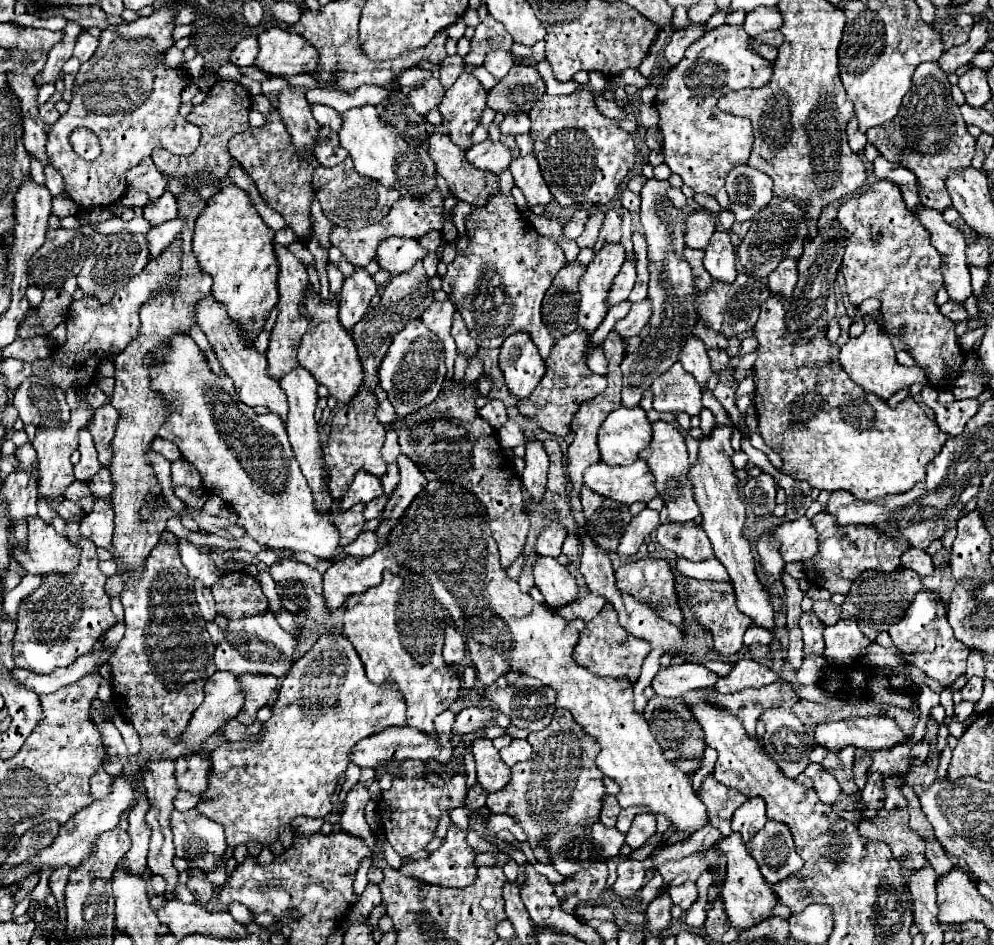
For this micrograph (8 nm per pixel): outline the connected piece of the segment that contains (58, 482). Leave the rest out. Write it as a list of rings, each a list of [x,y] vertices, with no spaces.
[[[80,402],[78,410],[72,410],[68,424],[64,424],[62,428],[38,428],[38,432],[36,432],[36,438],[34,438],[32,446],[36,448],[36,454],[38,454],[38,460],[36,460],[38,494],[40,494],[40,500],[44,500],[50,508],[56,508],[58,504],[62,504],[64,490],[76,480],[74,472],[72,472],[70,454],[78,448],[78,436],[76,436],[76,432],[80,428],[88,426],[88,422],[92,420],[92,414],[94,412],[88,406],[84,406],[84,402]]]

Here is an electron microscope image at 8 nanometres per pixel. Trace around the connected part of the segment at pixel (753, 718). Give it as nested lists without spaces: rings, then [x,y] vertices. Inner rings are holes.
[[[770,684],[770,686],[762,686],[754,690],[746,688],[734,694],[720,694],[716,688],[712,688],[710,696],[712,696],[714,706],[722,710],[726,708],[732,716],[738,716],[746,732],[761,746],[763,746],[763,739],[756,734],[756,722],[760,714],[772,708],[790,710],[798,702],[798,696],[792,692],[792,688],[784,684]]]

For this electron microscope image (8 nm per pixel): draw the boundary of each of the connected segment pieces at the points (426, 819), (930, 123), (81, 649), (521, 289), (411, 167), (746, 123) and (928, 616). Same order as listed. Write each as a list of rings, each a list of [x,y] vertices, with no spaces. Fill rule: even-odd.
[[[408,760],[400,764],[404,768],[404,774],[400,778],[394,776],[394,784],[388,792],[382,792],[380,804],[378,804],[378,814],[382,820],[382,828],[386,832],[388,842],[392,848],[402,856],[410,858],[418,850],[424,850],[432,838],[436,838],[438,830],[438,820],[444,812],[452,812],[458,806],[466,804],[468,796],[468,786],[466,786],[466,774],[454,774],[448,778],[448,782],[438,788],[428,782],[424,782],[424,762],[420,760]]]
[[[922,62],[916,68],[912,76],[912,88],[904,96],[894,120],[884,126],[870,128],[866,138],[868,144],[876,146],[886,160],[908,168],[918,180],[920,202],[940,212],[950,206],[950,196],[944,188],[944,176],[948,176],[950,170],[970,166],[976,144],[966,130],[960,108],[950,94],[950,82],[940,70],[938,62]]]
[[[80,518],[68,521],[65,536],[74,543],[80,541],[82,558],[78,564],[78,572],[68,576],[48,576],[46,582],[36,588],[28,600],[28,612],[18,608],[18,630],[14,636],[14,662],[20,668],[26,668],[36,674],[50,674],[56,668],[70,666],[82,654],[86,654],[96,638],[112,624],[116,624],[116,616],[110,610],[110,600],[104,592],[106,576],[98,568],[96,548],[90,540],[82,540],[79,532]]]
[[[494,194],[488,198],[488,202],[484,206],[476,206],[472,210],[472,214],[466,218],[466,230],[470,236],[470,244],[464,252],[456,254],[456,258],[448,264],[448,270],[442,278],[442,290],[448,294],[448,300],[456,306],[456,310],[462,314],[470,336],[476,340],[476,344],[480,348],[500,348],[500,344],[504,342],[506,336],[514,334],[514,332],[528,332],[530,340],[536,344],[536,348],[540,350],[542,360],[548,360],[550,350],[554,346],[554,338],[550,336],[550,332],[546,330],[546,326],[542,324],[540,318],[540,304],[542,298],[546,294],[546,290],[550,288],[554,276],[558,274],[558,270],[566,264],[566,256],[562,252],[562,248],[548,238],[542,238],[528,220],[524,220],[514,204],[514,198],[502,196],[502,194]]]
[[[374,106],[352,108],[342,114],[342,120],[344,124],[338,132],[338,138],[342,148],[346,148],[350,158],[354,160],[354,168],[360,176],[372,178],[386,188],[396,188],[402,196],[412,198],[426,198],[432,190],[436,190],[436,168],[428,152],[422,146],[408,146],[398,130],[390,128],[390,124],[384,124],[378,118]]]
[[[722,24],[718,28],[708,30],[700,40],[690,44],[686,48],[684,58],[672,66],[664,78],[662,84],[658,84],[658,94],[656,94],[656,108],[660,114],[658,128],[662,132],[662,150],[664,150],[664,162],[670,166],[674,174],[678,174],[686,186],[690,186],[694,192],[706,192],[714,196],[722,208],[728,208],[728,194],[724,190],[724,176],[732,164],[744,164],[748,162],[750,148],[752,148],[752,126],[750,120],[736,118],[732,114],[720,112],[716,106],[718,98],[740,88],[762,88],[768,84],[772,76],[772,64],[758,54],[750,50],[748,44],[748,34],[744,32],[742,26],[730,26]]]
[[[926,590],[918,592],[910,608],[906,610],[904,618],[898,624],[890,626],[888,634],[894,646],[904,652],[904,660],[908,664],[918,666],[930,678],[938,680],[942,686],[952,684],[958,676],[966,672],[968,650],[964,648],[964,644],[960,644],[960,640],[954,638],[948,618],[946,618],[946,606],[938,596],[932,596],[932,592],[926,592]]]

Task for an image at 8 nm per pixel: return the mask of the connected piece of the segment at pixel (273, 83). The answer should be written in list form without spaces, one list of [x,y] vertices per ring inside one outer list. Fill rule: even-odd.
[[[270,78],[270,80],[262,82],[262,92],[268,98],[276,98],[276,94],[280,90],[284,90],[284,88],[292,88],[292,84],[288,80],[284,80],[284,78]]]

